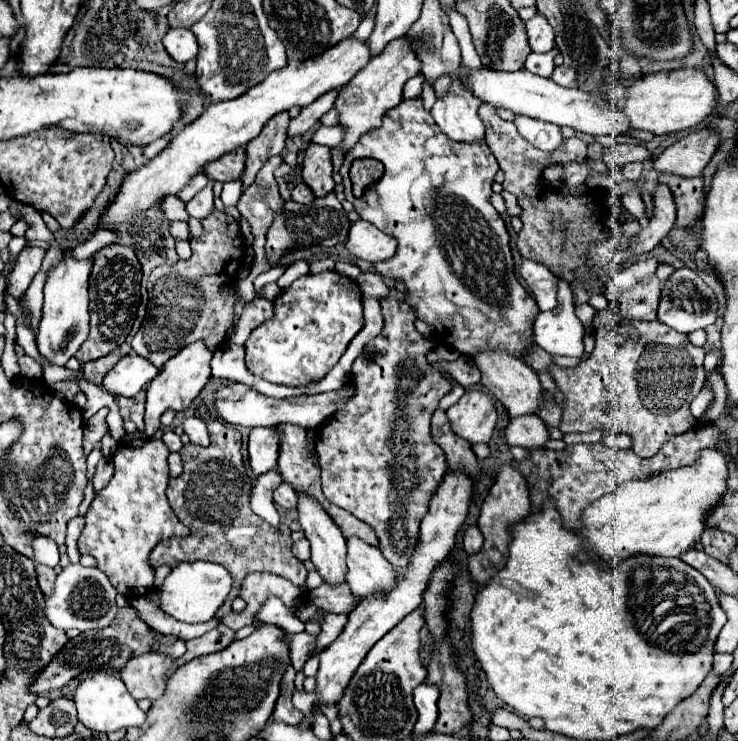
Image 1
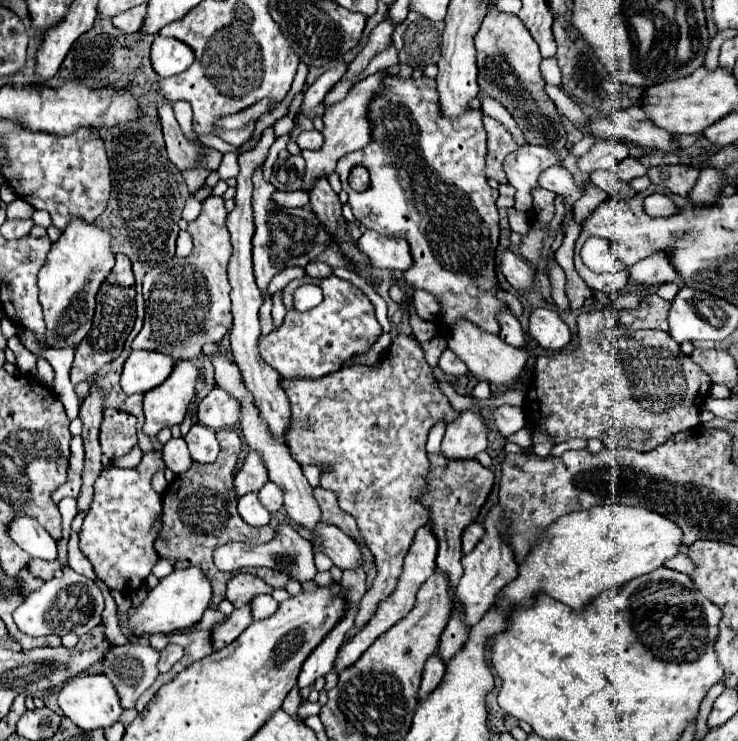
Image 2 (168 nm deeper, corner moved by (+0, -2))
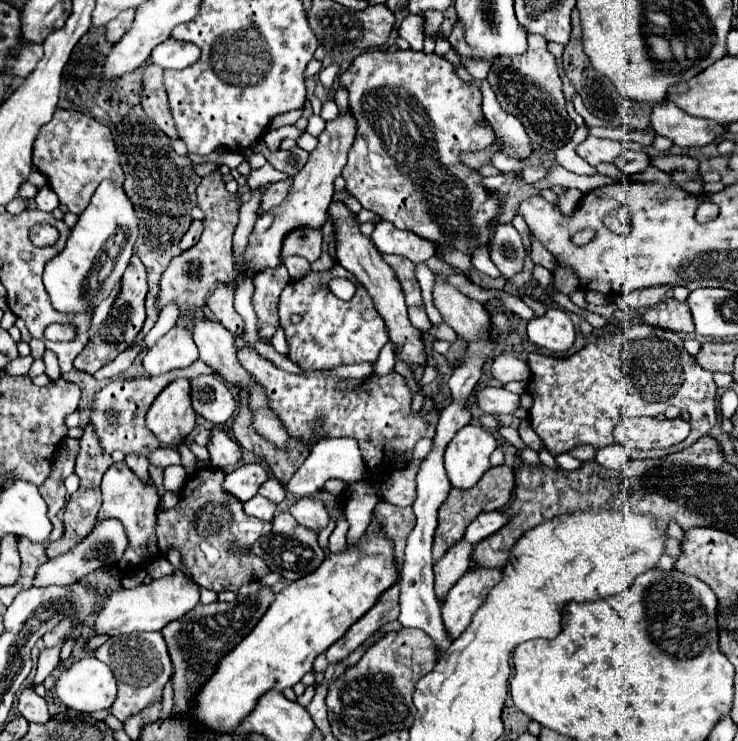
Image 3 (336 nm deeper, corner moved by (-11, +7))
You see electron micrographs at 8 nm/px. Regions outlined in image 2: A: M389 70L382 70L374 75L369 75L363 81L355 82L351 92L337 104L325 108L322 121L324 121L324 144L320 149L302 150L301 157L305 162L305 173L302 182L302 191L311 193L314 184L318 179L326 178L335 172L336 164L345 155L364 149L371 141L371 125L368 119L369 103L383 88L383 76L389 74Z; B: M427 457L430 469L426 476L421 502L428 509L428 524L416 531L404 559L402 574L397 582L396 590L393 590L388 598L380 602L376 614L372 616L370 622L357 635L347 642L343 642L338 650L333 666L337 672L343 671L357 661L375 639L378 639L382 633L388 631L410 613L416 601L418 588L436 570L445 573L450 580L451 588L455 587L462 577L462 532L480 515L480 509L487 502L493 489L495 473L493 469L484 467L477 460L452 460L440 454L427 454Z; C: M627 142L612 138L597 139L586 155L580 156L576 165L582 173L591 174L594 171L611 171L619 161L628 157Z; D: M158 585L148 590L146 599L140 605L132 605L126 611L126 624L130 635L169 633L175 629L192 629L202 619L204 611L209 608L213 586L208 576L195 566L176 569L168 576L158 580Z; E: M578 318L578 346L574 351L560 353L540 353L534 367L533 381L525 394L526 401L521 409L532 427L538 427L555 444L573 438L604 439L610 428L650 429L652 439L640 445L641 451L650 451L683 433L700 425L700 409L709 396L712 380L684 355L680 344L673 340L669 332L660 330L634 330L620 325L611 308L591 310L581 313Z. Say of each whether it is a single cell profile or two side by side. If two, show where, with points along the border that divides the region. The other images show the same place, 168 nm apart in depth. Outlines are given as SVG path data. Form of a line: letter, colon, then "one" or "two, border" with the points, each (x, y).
A: one
B: two, border (427, 524), (437, 541), (435, 557), (435, 567), (437, 569)
C: one
D: one
E: one

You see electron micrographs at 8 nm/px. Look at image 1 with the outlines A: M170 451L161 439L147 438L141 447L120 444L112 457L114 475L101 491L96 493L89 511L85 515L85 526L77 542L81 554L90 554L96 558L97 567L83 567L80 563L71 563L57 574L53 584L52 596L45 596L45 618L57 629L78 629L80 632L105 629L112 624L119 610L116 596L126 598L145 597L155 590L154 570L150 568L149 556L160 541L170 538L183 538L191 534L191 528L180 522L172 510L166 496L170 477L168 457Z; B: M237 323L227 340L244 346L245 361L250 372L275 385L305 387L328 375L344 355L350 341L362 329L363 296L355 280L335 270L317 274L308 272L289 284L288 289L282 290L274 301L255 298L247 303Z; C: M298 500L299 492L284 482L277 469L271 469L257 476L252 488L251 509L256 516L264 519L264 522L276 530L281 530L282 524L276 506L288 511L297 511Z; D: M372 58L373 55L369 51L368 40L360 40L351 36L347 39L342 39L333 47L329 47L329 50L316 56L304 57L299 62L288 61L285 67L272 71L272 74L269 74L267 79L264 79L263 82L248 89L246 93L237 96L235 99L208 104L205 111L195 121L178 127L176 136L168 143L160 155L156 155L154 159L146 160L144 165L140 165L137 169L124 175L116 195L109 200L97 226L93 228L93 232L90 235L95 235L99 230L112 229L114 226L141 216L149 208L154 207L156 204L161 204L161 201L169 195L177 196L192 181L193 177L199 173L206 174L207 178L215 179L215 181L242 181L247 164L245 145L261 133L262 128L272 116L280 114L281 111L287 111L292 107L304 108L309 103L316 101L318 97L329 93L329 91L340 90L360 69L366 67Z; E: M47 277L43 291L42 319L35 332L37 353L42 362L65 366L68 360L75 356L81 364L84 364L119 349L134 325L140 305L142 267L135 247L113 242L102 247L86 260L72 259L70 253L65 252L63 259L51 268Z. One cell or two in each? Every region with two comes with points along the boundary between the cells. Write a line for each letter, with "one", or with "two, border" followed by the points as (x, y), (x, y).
A: two, border (97, 568), (103, 572), (119, 594)
B: two, border (273, 301), (272, 315), (251, 332), (243, 345)
C: two, border (283, 482), (272, 492), (272, 501), (275, 506)
D: two, border (244, 147), (237, 146), (216, 160), (213, 160), (203, 169), (204, 173)
E: two, border (91, 258), (87, 286), (88, 331), (87, 337), (74, 353), (75, 355)

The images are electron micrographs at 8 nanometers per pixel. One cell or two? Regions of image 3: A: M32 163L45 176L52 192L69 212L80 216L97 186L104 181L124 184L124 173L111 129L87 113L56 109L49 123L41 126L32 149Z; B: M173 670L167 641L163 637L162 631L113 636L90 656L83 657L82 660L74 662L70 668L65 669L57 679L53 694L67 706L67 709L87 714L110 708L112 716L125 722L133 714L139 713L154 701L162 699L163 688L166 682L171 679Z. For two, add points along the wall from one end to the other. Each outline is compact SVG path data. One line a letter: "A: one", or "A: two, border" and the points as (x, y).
A: one
B: two, border (92, 654), (110, 669), (116, 680), (117, 692), (111, 708)

